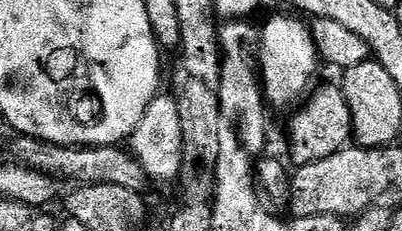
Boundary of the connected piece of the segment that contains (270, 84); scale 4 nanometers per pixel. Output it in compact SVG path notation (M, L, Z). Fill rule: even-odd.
M276 16L265 26L260 36L258 72L262 77L263 94L272 108L288 108L296 103L299 105L313 91L312 79L316 71L322 68L322 56L318 51L316 37L311 27L303 19L300 20Z

